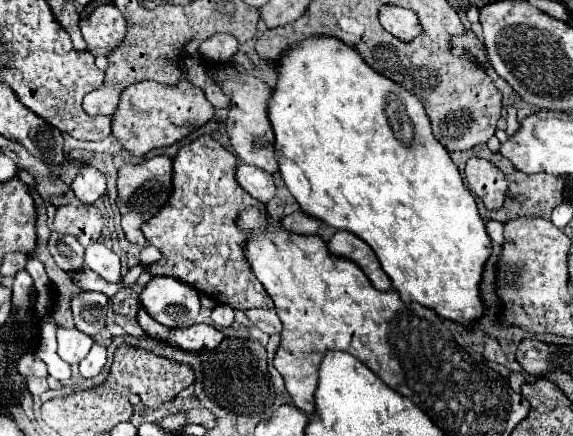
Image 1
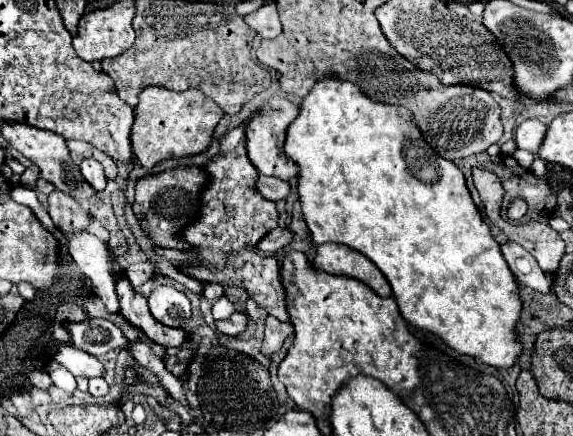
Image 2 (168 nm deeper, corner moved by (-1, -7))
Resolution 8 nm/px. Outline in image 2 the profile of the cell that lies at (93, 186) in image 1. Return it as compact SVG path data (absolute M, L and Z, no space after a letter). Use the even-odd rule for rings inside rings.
M85 159L81 165L79 165L85 181L95 189L95 191L103 191L105 185L107 185L107 179L105 179L105 173L103 173L103 167L93 161L93 159Z

